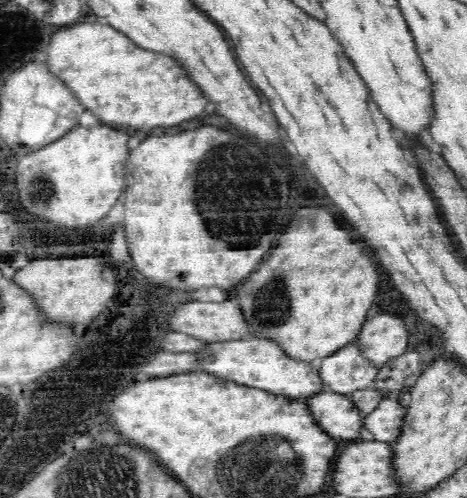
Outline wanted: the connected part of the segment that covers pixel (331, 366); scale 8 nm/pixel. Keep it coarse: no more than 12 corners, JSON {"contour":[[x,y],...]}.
{"contour":[[355,344],[319,362],[324,389],[348,397],[378,374]]}

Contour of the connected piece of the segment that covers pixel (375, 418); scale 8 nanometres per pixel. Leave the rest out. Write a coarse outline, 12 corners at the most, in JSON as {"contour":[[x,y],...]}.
{"contour":[[397,397],[361,420],[376,442],[394,442],[404,418]]}

